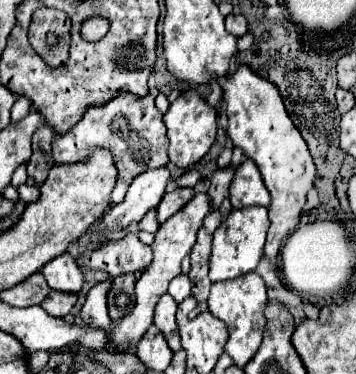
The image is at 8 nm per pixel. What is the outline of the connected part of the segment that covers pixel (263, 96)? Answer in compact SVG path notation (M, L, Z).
M240 65L234 75L218 79L218 83L224 89L224 101L228 107L226 133L232 139L234 147L240 147L246 153L246 157L250 157L258 165L264 185L272 197L272 205L270 205L272 223L268 229L264 255L272 259L272 269L276 269L278 251L284 239L290 235L290 231L296 229L302 213L302 205L306 203L306 193L314 187L316 167L306 147L306 141L302 139L300 131L294 127L292 119L288 117L280 93L270 81L258 77L246 65Z

